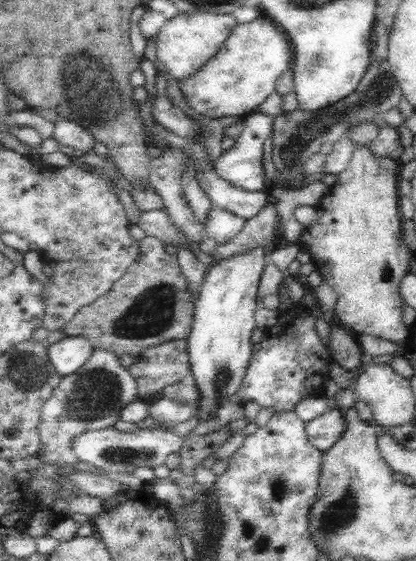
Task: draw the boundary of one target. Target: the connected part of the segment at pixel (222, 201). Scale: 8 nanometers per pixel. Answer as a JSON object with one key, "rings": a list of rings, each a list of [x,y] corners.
{"rings":[[[215,168],[197,173],[202,189],[211,199],[213,207],[229,211],[245,221],[252,219],[269,203],[266,190],[246,191],[245,189],[230,185],[228,181],[220,178]]]}

